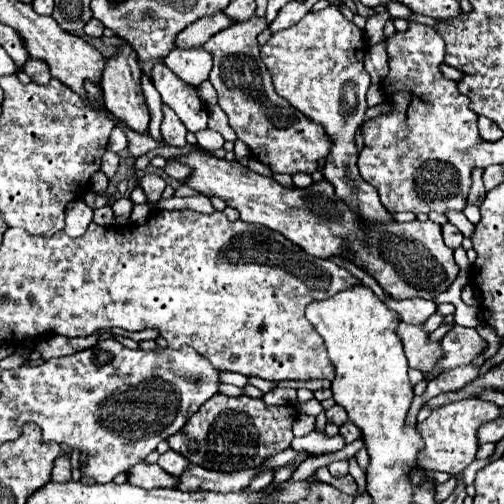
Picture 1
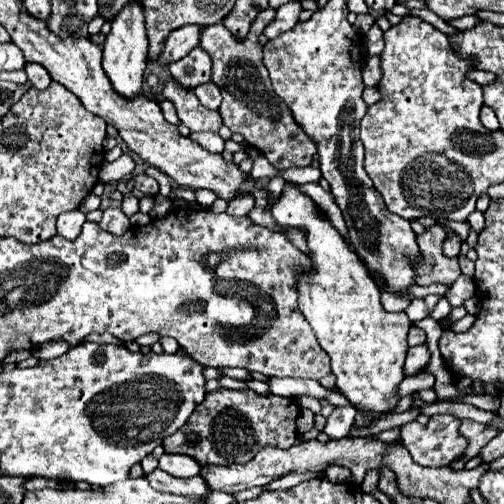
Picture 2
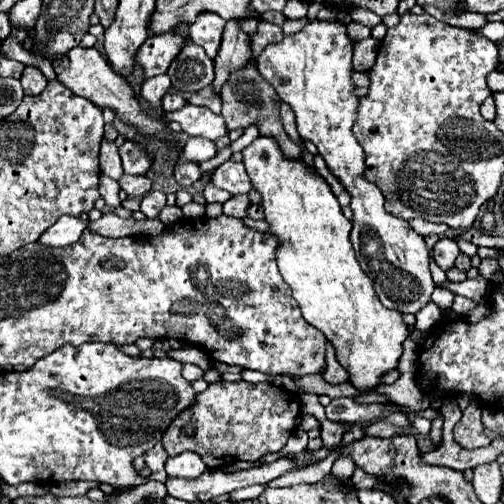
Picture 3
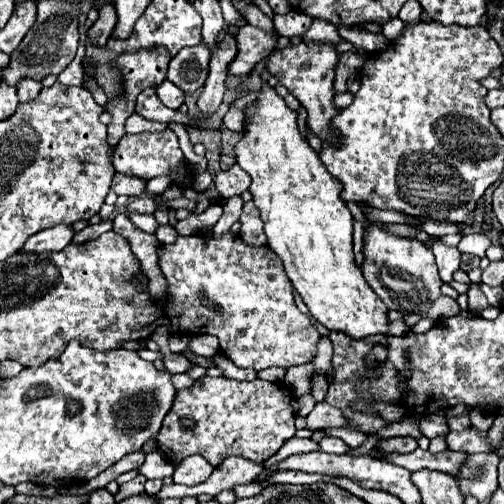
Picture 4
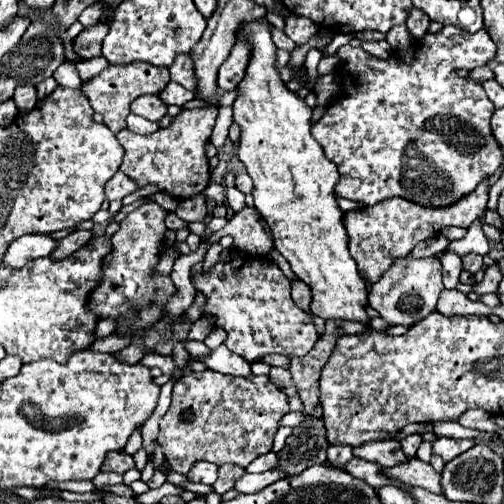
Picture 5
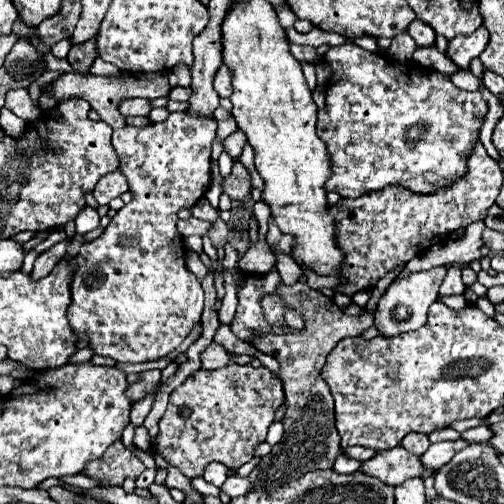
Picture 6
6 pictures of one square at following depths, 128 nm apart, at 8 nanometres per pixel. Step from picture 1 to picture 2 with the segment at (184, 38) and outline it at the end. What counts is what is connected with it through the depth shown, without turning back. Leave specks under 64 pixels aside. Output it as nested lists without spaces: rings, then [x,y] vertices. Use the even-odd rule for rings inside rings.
[[[186,26],[186,28],[170,32],[166,42],[164,42],[164,50],[160,52],[156,62],[160,66],[168,66],[170,62],[176,62],[176,60],[184,58],[192,48],[198,46],[200,30],[202,30],[200,26]]]

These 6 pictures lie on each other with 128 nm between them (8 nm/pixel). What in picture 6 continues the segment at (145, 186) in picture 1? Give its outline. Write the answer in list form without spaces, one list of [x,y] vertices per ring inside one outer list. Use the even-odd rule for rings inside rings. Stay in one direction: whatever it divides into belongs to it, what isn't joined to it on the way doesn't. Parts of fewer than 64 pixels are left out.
[[[116,170],[116,172],[110,172],[108,176],[102,176],[102,180],[98,180],[96,188],[92,190],[92,194],[98,204],[108,204],[112,198],[120,196],[126,190],[128,190],[126,178],[122,176],[120,170]]]

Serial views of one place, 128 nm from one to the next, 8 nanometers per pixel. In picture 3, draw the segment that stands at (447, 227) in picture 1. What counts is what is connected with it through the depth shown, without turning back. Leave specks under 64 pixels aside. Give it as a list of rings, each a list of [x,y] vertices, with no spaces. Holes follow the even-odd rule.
[[[440,238],[440,240],[434,244],[434,262],[436,262],[444,272],[454,266],[454,260],[456,260],[458,254],[460,254],[460,250],[458,250],[458,246],[456,246],[456,240],[452,240],[452,238]]]

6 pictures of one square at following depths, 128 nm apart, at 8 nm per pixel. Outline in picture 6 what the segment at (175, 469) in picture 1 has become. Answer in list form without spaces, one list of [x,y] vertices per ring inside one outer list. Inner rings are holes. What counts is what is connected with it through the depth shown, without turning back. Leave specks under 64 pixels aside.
[[[210,462],[204,470],[204,480],[214,486],[222,486],[226,478],[228,478],[228,468],[220,462]]]

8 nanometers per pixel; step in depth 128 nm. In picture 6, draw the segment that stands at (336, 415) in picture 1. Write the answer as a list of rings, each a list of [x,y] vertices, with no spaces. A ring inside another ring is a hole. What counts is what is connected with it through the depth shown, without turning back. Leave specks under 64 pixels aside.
[[[340,454],[340,456],[336,458],[336,464],[334,464],[334,470],[340,472],[340,474],[352,474],[352,472],[356,472],[358,468],[360,468],[360,462],[358,462],[358,460],[352,460],[352,458],[344,456],[344,454]]]

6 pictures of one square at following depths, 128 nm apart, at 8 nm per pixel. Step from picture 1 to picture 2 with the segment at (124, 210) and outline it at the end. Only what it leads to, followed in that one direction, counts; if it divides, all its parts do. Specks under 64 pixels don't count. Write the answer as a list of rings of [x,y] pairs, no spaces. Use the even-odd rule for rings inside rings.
[[[108,208],[104,210],[100,228],[104,228],[106,232],[112,232],[114,236],[124,236],[124,232],[128,232],[130,228],[130,220],[120,208]]]

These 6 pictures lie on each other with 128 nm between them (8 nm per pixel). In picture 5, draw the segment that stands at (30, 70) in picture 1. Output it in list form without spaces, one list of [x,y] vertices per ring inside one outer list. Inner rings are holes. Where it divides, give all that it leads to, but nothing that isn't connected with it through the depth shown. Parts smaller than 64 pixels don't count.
[[[20,86],[20,88],[16,88],[14,102],[16,102],[20,112],[30,112],[36,106],[36,102],[38,102],[36,88],[34,86]]]

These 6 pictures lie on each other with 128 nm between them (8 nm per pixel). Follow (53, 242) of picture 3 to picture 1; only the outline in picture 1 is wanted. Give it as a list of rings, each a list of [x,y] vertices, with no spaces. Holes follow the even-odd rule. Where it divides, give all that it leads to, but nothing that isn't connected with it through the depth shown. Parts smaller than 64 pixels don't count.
[[[76,200],[72,204],[68,204],[68,212],[66,212],[66,228],[64,232],[70,238],[78,238],[86,232],[88,224],[92,222],[92,208],[88,208],[82,200]]]

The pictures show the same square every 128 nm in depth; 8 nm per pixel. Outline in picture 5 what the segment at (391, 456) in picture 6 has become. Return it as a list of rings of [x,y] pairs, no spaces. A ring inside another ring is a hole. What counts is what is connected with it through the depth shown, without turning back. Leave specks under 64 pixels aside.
[[[410,458],[402,464],[382,468],[382,472],[384,472],[384,476],[388,476],[388,480],[398,480],[408,486],[420,486],[420,488],[426,488],[428,492],[442,494],[440,474],[434,472],[434,468],[426,462],[422,462],[420,458]]]

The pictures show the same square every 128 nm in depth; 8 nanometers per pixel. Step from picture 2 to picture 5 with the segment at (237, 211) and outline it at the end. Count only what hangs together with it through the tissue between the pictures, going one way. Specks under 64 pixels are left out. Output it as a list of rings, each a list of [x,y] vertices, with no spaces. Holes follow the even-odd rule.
[[[214,242],[206,256],[204,256],[204,262],[202,262],[202,272],[210,272],[210,268],[214,268],[214,264],[220,260],[220,252],[222,252],[222,246],[218,242]]]

